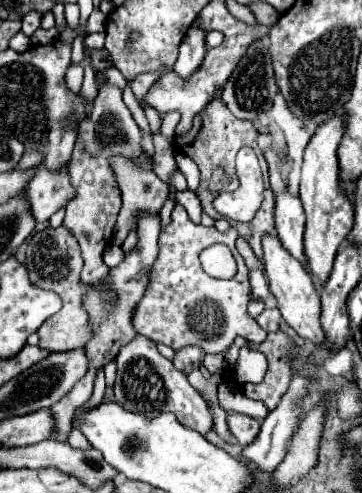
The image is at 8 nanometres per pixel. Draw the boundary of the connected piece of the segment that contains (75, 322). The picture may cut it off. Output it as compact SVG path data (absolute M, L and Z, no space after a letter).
M44 228L40 234L34 234L30 238L28 250L26 250L26 266L28 266L28 278L34 282L34 286L40 286L42 290L52 290L62 300L62 310L54 314L50 320L46 320L40 330L40 348L48 348L52 352L68 352L82 348L92 332L88 328L88 314L82 308L82 294L90 288L80 282L80 270L82 270L82 256L80 246L76 238L64 228Z

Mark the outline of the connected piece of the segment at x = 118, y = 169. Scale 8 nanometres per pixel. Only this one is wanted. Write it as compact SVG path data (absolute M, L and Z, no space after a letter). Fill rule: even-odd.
M112 156L110 166L122 190L122 210L114 230L114 242L122 244L130 230L136 230L136 212L158 212L168 198L168 184L162 182L150 168L130 168L130 160Z

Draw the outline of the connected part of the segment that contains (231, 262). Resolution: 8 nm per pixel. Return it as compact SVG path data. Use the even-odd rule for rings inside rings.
M214 244L200 254L202 268L217 279L231 279L237 272L236 261L228 246Z

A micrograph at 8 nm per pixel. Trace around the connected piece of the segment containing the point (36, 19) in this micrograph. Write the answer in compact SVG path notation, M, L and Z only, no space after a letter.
M34 10L28 12L24 18L22 18L22 32L26 36L30 36L38 26L40 26L40 20L42 20L42 14L36 14Z

